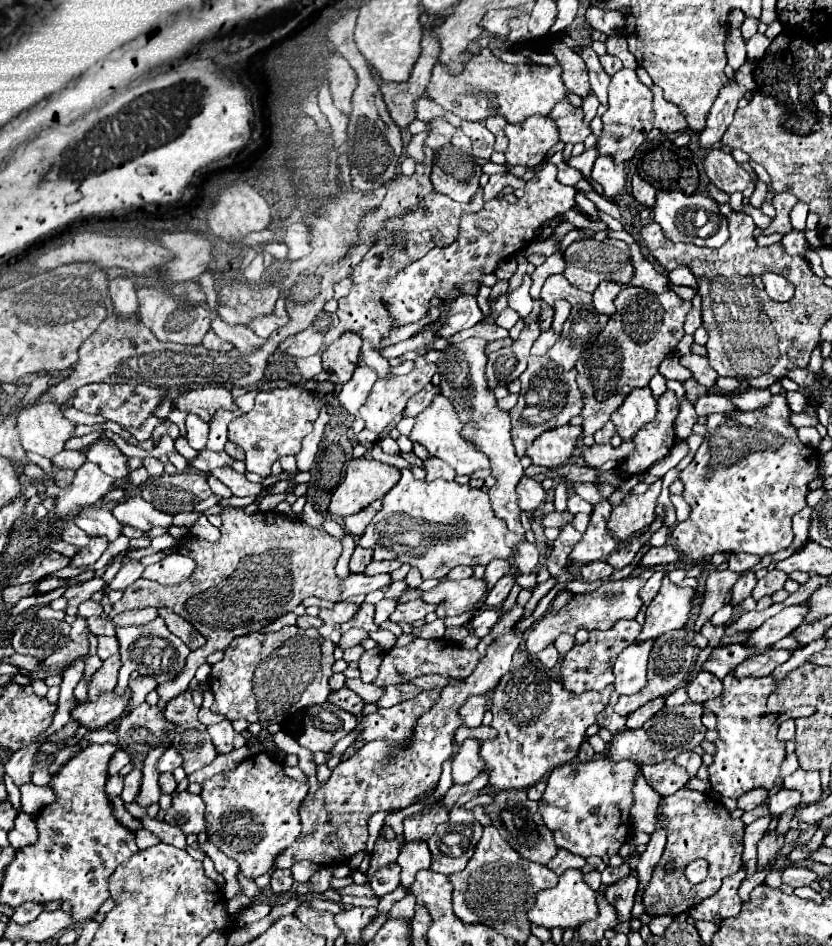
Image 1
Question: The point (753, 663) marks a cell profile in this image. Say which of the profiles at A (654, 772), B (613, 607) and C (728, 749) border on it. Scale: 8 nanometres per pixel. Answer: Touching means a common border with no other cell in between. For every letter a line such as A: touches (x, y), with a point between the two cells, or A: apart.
A: apart
B: apart
C: touches (749, 676)

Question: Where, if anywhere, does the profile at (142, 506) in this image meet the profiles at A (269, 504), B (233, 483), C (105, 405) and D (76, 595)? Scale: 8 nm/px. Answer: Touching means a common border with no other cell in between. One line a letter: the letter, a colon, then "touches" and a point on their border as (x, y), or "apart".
A: apart
B: apart
C: apart
D: apart

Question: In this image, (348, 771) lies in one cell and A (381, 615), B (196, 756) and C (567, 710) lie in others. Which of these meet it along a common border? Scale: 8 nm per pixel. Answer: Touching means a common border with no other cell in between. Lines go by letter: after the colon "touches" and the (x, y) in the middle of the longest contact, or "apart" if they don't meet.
A: apart
B: apart
C: touches (505, 672)

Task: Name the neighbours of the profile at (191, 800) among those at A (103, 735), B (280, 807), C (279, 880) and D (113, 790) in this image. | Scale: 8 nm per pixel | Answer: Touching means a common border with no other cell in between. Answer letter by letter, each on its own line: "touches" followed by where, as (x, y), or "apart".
A: apart
B: touches (204, 810)
C: apart
D: apart

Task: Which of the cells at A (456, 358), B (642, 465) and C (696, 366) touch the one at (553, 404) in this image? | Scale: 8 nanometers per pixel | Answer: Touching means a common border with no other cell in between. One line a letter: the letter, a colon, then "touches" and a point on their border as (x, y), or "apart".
A: touches (511, 435)
B: apart
C: apart

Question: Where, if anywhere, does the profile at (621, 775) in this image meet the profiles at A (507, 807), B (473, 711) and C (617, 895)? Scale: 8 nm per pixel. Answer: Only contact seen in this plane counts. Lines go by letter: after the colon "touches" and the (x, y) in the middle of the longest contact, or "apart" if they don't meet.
A: touches (546, 825)
B: apart
C: apart

